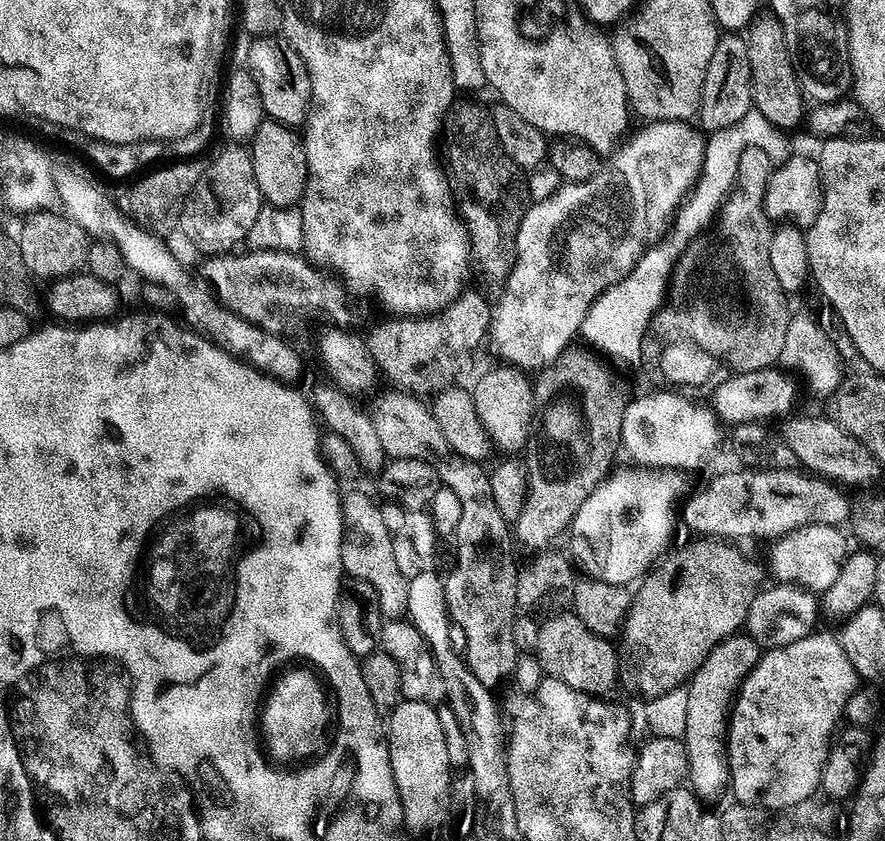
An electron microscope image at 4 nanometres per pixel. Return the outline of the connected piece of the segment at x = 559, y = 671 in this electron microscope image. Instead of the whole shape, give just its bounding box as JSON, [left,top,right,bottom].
[534,611,622,698]

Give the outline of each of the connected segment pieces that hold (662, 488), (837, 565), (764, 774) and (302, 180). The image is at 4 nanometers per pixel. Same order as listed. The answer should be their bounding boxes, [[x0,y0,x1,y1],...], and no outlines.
[[570,467,672,586],[771,524,850,594],[726,630,858,810],[250,119,308,208]]

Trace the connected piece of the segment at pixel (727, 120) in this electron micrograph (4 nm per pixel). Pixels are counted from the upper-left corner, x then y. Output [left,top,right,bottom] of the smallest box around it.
[699,34,753,134]

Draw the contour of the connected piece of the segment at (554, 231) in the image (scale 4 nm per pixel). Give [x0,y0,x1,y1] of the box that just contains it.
[486,120,705,370]

